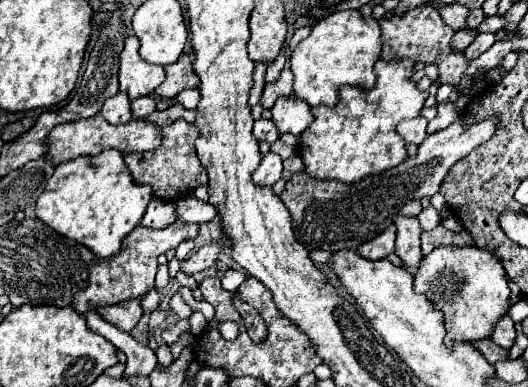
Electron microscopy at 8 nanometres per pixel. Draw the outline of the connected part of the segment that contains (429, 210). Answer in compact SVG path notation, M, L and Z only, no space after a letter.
M427 206L421 210L419 214L419 222L421 222L421 228L423 230L433 230L437 224L439 224L439 218L437 218L437 210L433 206Z

